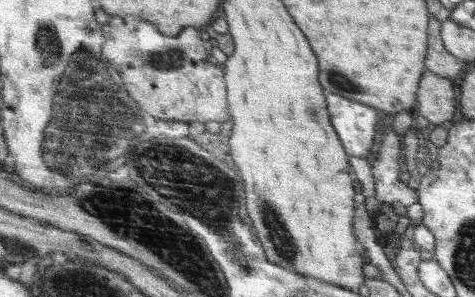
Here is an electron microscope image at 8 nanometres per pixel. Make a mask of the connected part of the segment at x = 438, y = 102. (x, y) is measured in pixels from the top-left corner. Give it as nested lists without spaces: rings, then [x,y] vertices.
[[[433,72],[424,74],[420,82],[416,112],[435,125],[452,120],[458,104],[454,97],[452,82]]]

